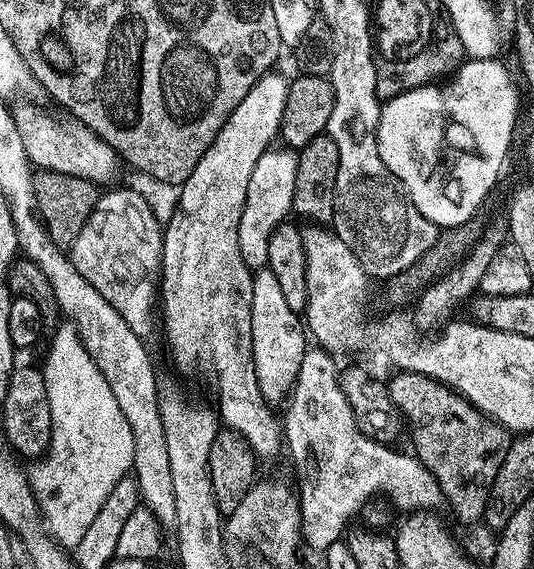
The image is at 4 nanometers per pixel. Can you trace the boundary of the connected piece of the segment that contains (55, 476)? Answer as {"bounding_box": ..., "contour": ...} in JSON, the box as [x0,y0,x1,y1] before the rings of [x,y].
{"bounding_box":[33,322,135,550],"contour":[[[61,322],[52,336],[53,345],[43,363],[47,402],[51,406],[51,442],[48,452],[38,463],[33,479],[33,497],[41,507],[41,515],[53,539],[62,548],[73,550],[90,529],[91,522],[102,509],[111,490],[115,489],[115,484],[130,475],[135,442],[131,438],[131,426],[127,426],[127,418],[123,418],[123,410],[119,410],[119,402],[115,402],[115,394],[111,394],[111,386],[107,386],[107,378],[103,378],[99,366],[83,346],[76,328],[72,323]]]}

